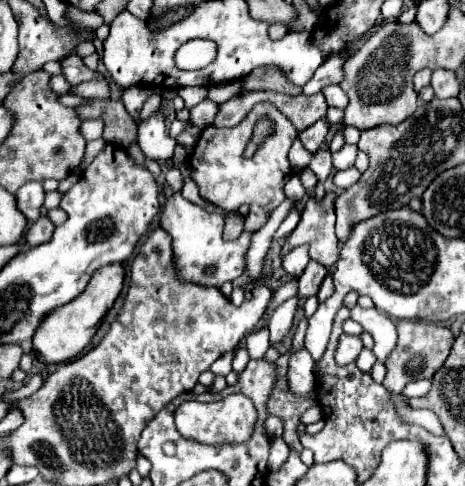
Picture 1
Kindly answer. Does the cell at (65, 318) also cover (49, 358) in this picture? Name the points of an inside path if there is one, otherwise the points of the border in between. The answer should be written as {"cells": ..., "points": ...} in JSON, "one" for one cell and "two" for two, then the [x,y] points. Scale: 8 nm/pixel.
{"cells":"one","points":[[55,338]]}

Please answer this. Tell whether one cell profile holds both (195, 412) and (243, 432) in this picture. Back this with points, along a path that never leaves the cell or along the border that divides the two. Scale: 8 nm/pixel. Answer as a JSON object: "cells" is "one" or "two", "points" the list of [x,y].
{"cells":"one","points":[[229,421],[239,432]]}

